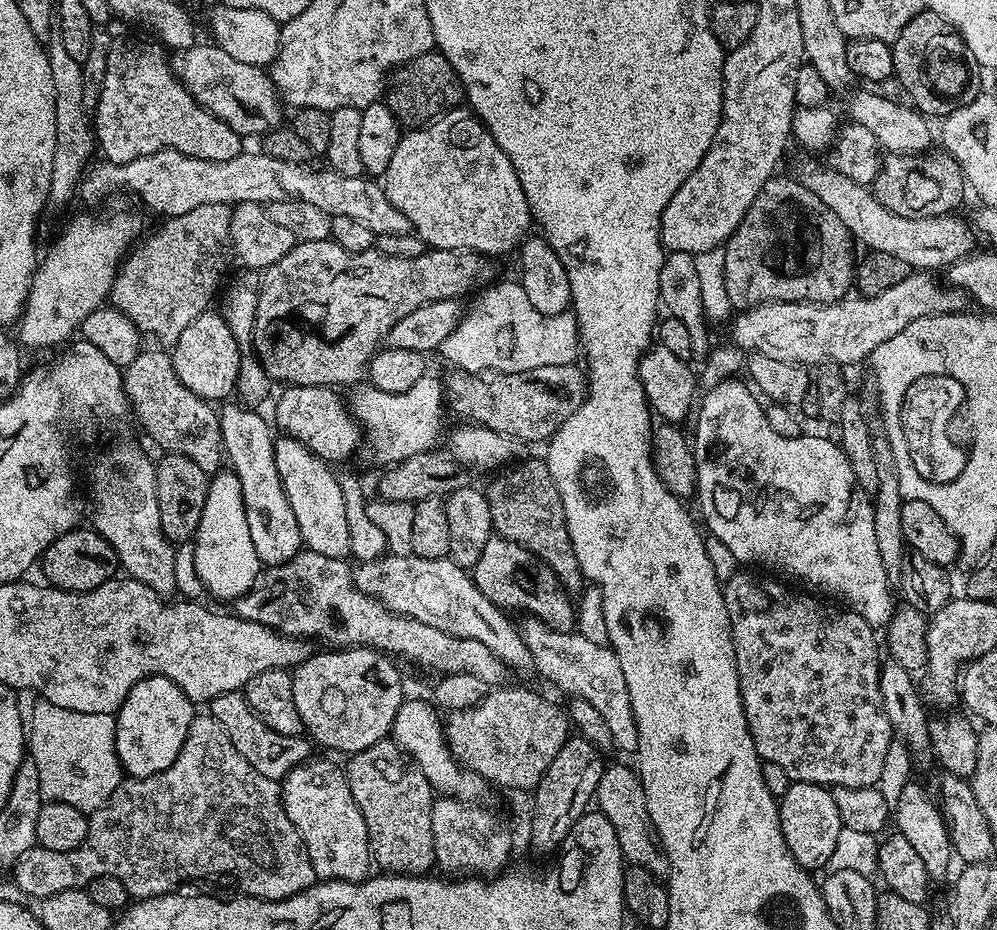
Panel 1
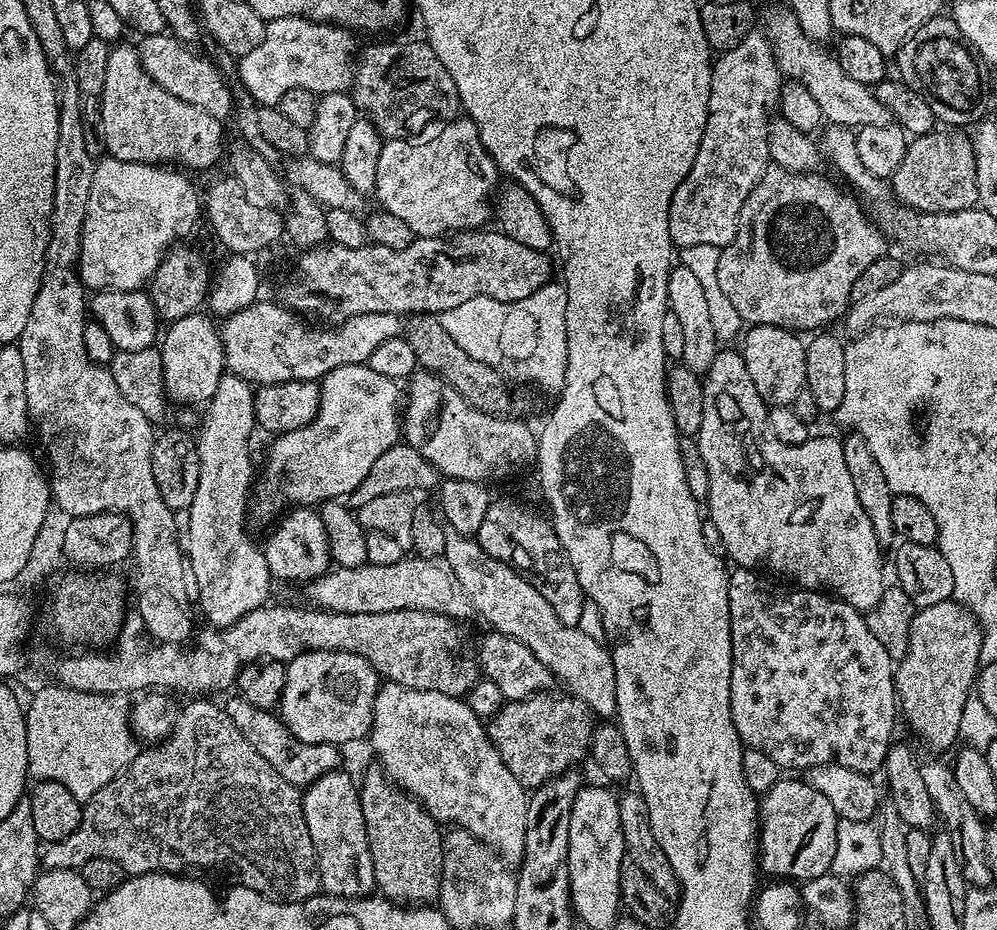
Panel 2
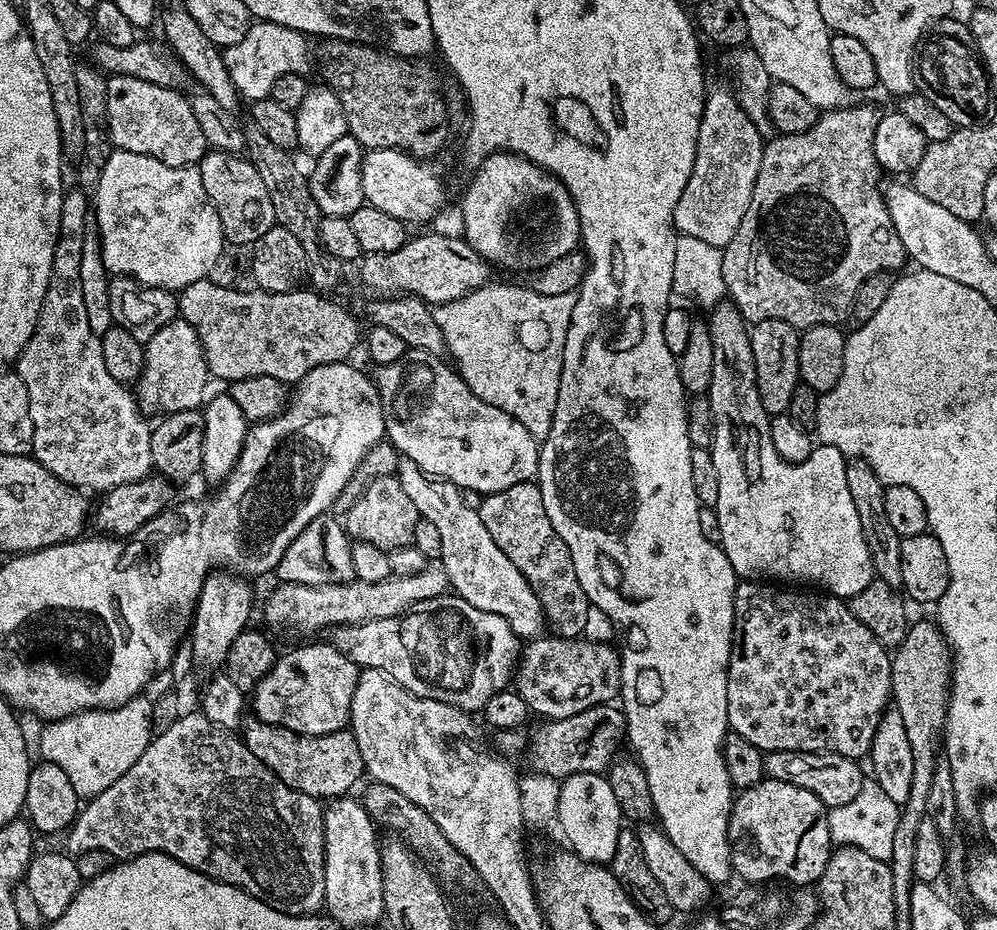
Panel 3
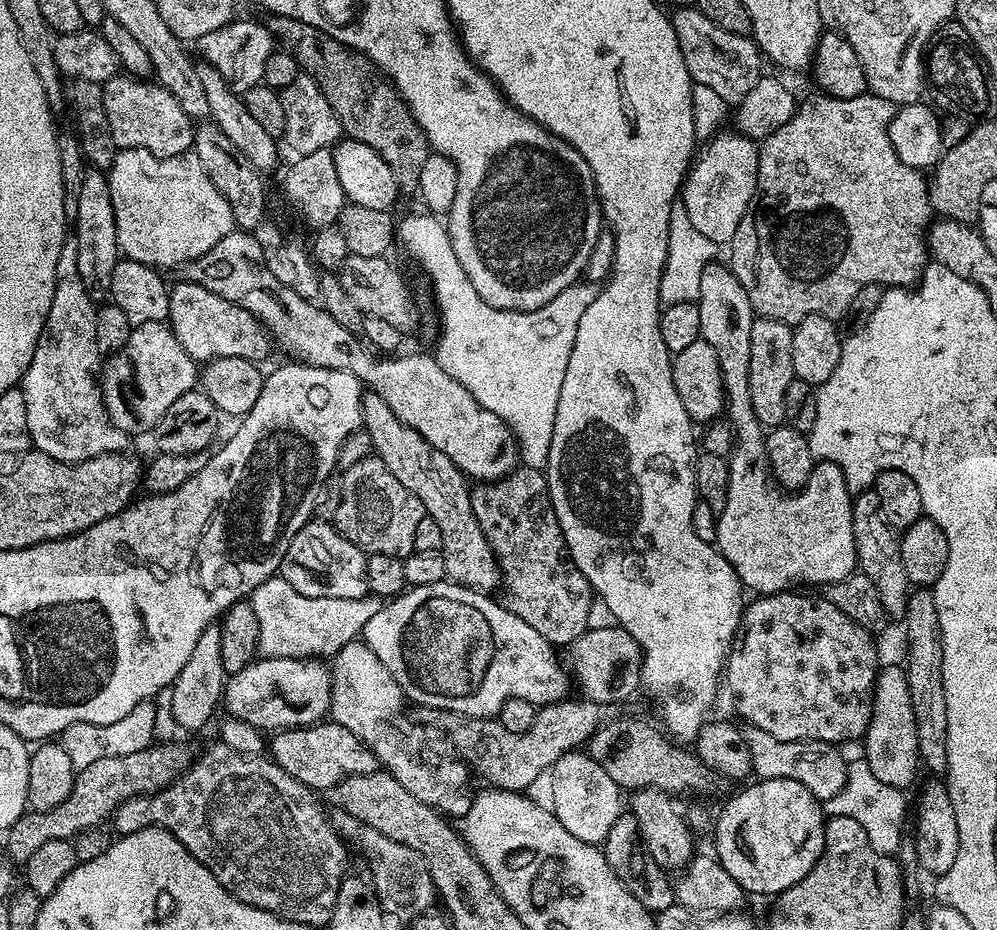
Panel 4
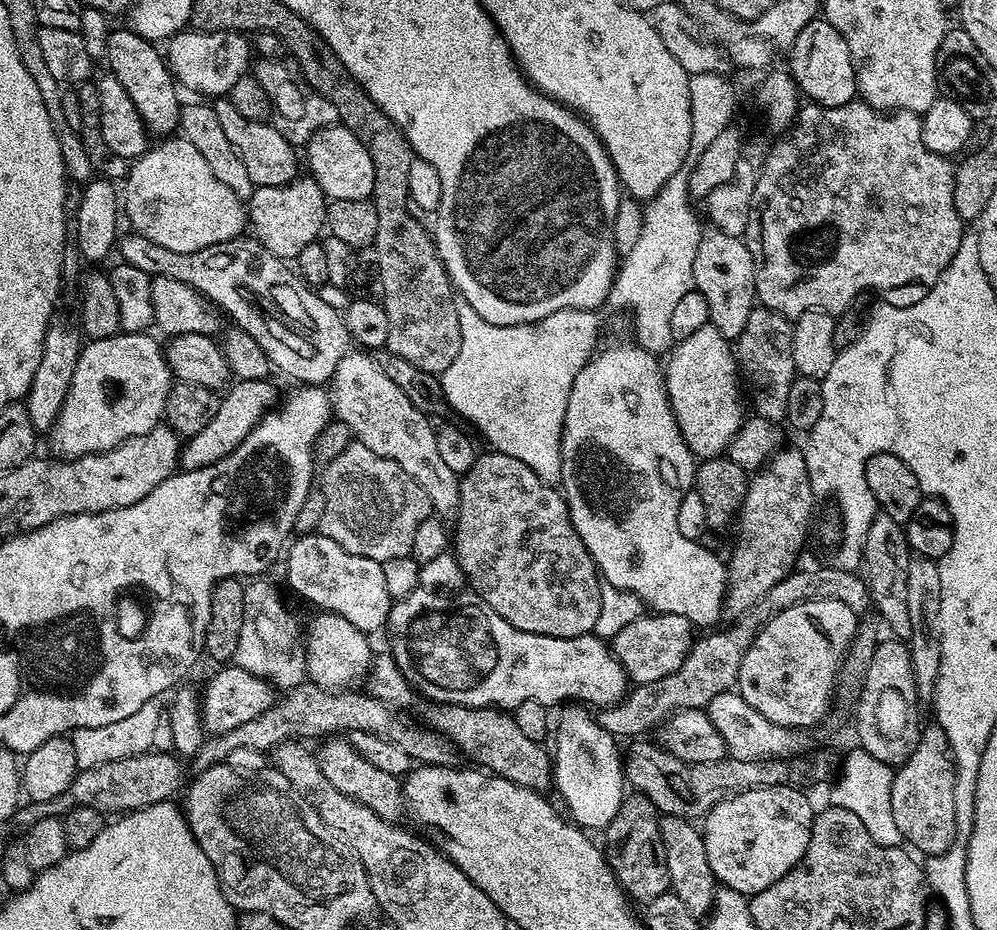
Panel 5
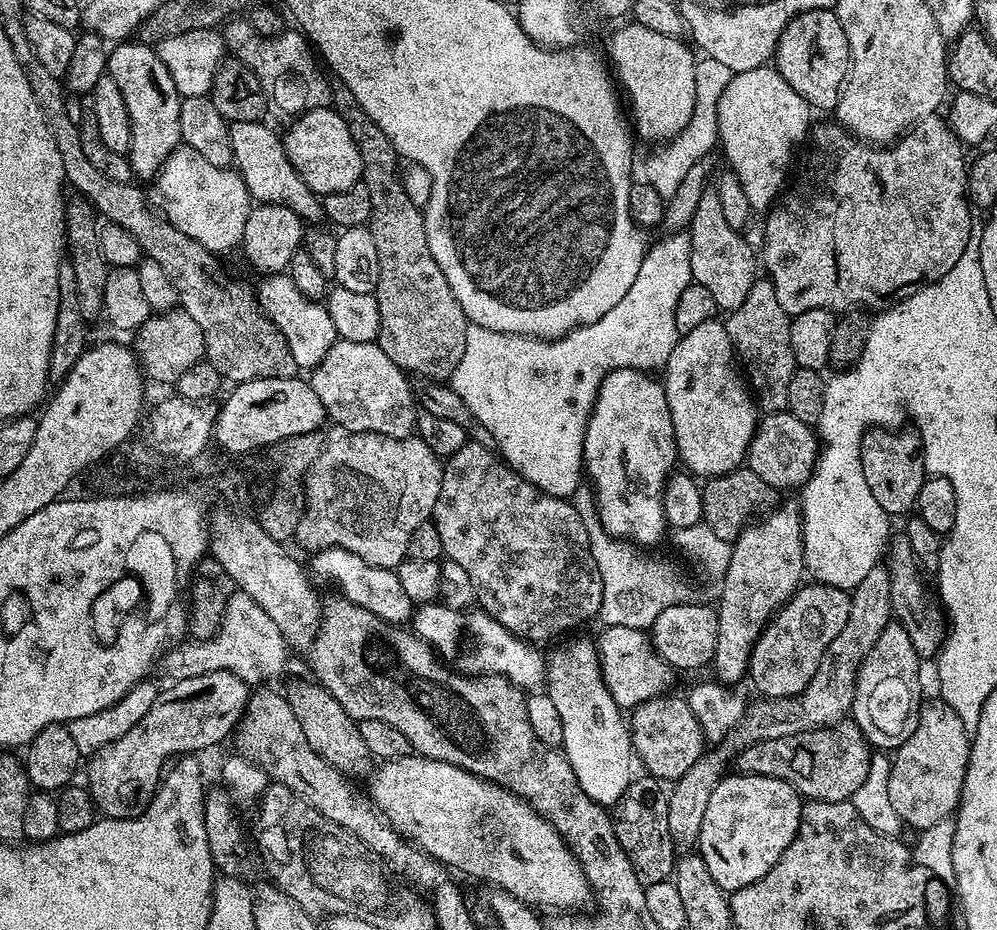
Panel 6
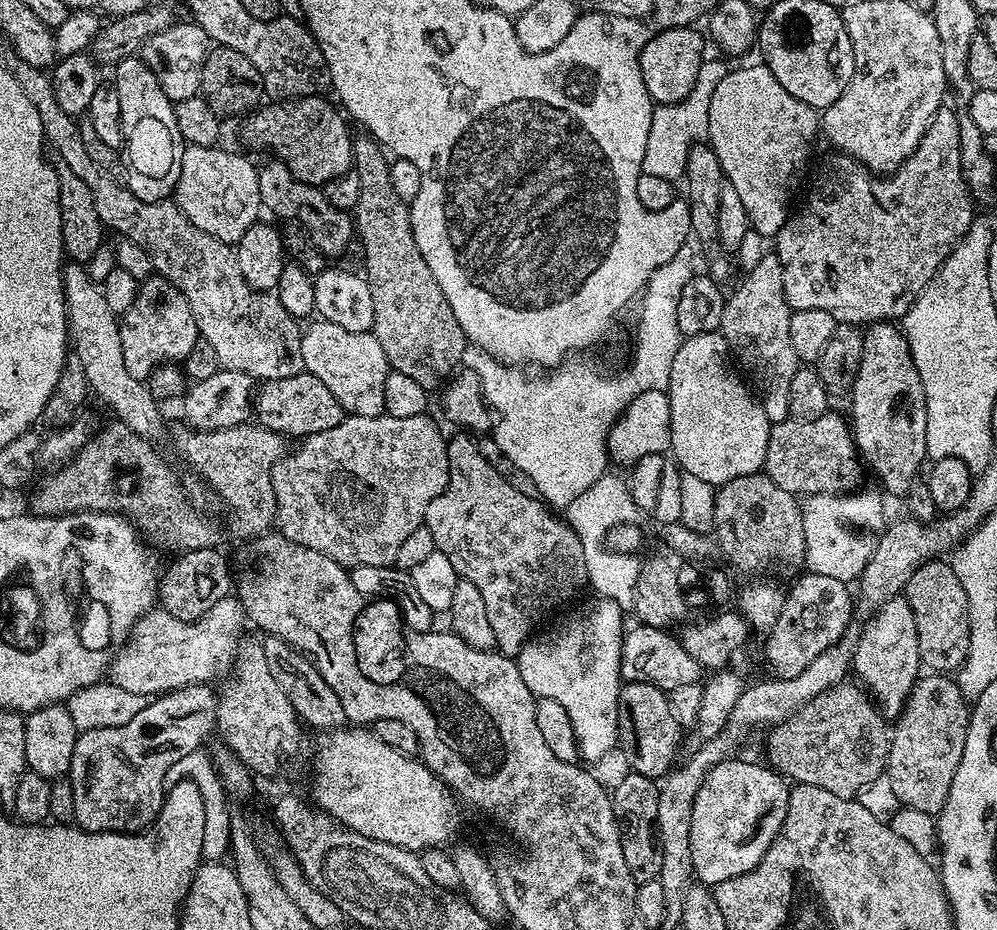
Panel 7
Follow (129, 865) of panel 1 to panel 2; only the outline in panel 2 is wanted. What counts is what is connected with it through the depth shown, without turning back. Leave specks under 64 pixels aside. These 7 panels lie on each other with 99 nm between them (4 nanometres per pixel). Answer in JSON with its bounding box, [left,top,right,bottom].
[43,698,321,904]

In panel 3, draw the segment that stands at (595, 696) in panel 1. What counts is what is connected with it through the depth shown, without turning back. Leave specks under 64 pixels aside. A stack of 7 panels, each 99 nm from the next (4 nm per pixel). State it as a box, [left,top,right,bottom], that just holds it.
[394,459,546,637]

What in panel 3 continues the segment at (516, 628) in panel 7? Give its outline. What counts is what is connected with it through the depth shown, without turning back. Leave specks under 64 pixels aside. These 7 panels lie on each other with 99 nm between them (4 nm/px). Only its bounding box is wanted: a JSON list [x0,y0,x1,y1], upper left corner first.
[478,483,589,637]

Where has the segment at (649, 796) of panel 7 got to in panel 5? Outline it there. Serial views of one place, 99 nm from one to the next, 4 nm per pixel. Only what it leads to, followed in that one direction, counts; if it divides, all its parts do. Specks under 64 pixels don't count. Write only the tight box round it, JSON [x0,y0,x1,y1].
[602,794,670,906]

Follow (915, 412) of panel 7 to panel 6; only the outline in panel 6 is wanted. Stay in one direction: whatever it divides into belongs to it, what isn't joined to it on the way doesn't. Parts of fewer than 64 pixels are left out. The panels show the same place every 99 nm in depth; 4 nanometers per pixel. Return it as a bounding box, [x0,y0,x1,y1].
[860,428,926,517]

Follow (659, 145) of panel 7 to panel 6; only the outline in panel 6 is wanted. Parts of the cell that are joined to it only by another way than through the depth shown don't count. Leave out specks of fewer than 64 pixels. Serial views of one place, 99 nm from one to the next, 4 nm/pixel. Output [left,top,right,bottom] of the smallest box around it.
[643,56,734,198]

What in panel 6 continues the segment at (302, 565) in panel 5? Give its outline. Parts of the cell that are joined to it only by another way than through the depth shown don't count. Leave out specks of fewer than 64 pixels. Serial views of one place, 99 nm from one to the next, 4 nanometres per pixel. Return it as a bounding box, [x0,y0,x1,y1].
[311,548,414,626]

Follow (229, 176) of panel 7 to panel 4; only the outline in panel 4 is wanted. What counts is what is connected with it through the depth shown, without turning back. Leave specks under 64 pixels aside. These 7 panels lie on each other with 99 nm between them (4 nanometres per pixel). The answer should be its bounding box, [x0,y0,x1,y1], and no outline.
[106,148,234,270]

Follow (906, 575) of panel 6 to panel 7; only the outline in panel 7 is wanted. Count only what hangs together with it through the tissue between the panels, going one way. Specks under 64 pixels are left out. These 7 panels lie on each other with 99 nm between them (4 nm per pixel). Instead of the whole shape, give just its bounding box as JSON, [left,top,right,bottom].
[902,558,970,674]

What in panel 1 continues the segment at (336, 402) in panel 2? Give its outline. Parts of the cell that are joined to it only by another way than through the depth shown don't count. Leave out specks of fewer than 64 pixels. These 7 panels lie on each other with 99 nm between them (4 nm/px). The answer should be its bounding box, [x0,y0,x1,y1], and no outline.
[346,374,446,466]

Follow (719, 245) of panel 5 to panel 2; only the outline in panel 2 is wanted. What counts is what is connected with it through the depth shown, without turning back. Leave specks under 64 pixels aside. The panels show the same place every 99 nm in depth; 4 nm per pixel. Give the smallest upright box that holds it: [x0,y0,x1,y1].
[698,350,886,614]

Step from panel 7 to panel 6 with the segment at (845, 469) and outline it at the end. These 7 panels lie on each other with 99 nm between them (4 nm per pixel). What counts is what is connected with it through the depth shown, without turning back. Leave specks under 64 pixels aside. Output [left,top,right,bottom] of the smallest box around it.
[746,411,820,490]

